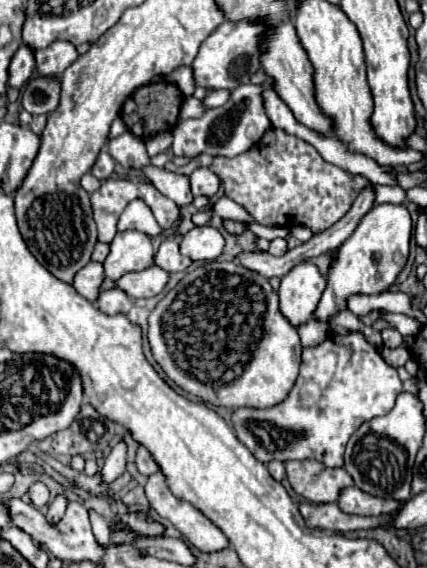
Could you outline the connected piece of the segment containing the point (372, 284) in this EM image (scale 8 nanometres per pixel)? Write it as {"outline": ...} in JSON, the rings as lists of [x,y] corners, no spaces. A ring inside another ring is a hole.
{"outline":[[[383,203],[373,207],[357,225],[353,235],[337,249],[337,257],[327,273],[327,289],[313,313],[317,321],[329,321],[335,311],[347,309],[351,295],[379,295],[387,291],[403,271],[409,255],[411,217],[405,205]]]}

